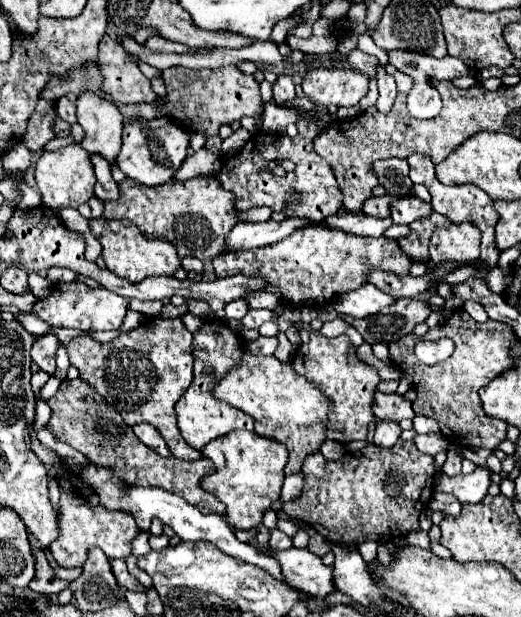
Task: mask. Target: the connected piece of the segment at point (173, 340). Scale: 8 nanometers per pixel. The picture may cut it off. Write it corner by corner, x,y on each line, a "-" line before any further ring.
155,316
133,330
121,332
107,344
99,344
81,334
67,344
67,354
71,366
77,366
79,376
95,386
95,390
121,412
129,426
133,426
133,412
137,410
143,416
143,422
159,430
175,458
197,460
201,458
201,452
183,440
175,420
175,404
193,382
191,342
193,334
185,328
181,318

